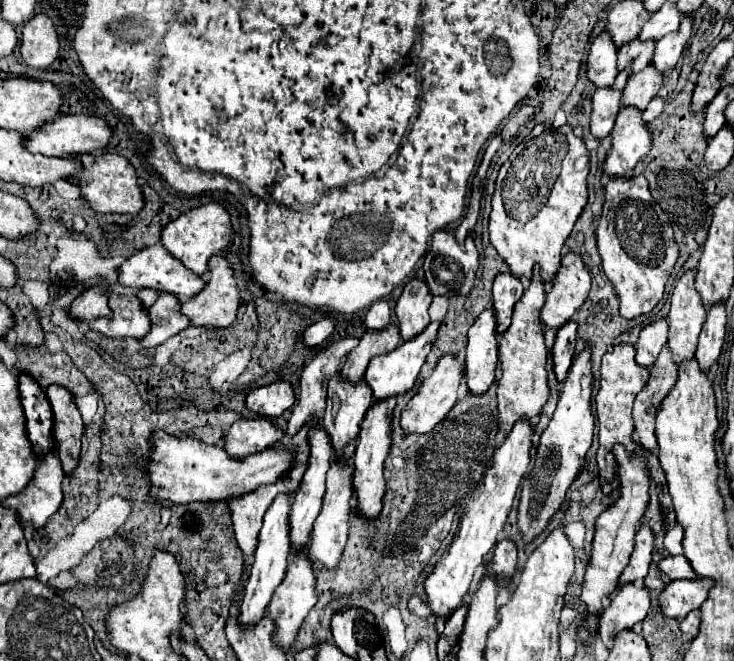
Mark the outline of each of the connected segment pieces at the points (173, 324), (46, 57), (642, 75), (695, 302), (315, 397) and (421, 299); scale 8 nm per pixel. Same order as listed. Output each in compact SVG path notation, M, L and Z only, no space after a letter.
M159 294L157 302L147 308L147 314L151 318L151 330L145 338L139 338L141 348L155 348L189 326L189 320L181 314L179 300L173 294Z
M33 16L21 32L21 58L31 68L51 66L59 54L59 38L49 16Z
M647 66L639 74L631 76L623 88L621 106L633 106L637 110L645 110L647 104L653 100L653 96L659 92L663 84L663 74L653 70L653 66Z
M685 272L671 294L669 350L677 366L683 360L691 360L695 356L697 338L705 322L705 308L701 306L693 282L695 282L695 272Z
M345 338L325 346L305 368L301 374L301 392L299 402L293 406L287 436L295 436L309 418L323 414L327 400L327 380L341 370L341 364L349 350L357 346L357 338Z
M413 278L405 284L403 294L395 304L395 316L397 316L403 340L411 340L427 328L431 300L433 296L425 280Z

